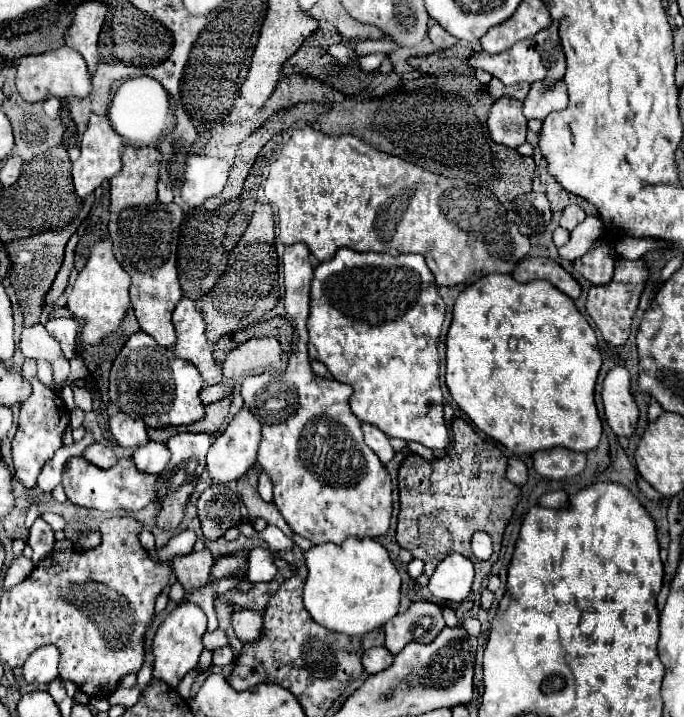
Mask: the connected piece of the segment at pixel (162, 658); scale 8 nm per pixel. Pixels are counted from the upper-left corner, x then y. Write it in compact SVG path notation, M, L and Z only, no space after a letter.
M181 602L157 628L153 638L153 676L163 680L169 686L177 686L177 682L199 662L203 652L203 634L207 630L205 612L193 602Z

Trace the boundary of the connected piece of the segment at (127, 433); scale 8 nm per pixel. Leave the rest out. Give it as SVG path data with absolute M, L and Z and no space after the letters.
M117 412L109 418L109 428L113 438L117 440L119 446L123 448L137 448L149 442L147 436L147 426L141 420L133 420L131 416Z

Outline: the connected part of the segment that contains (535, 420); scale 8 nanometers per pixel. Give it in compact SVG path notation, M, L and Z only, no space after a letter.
M509 274L479 278L457 296L445 344L445 384L453 400L479 430L501 442L515 456L557 446L583 454L597 448L601 440L601 420L593 398L601 368L597 336L573 300L561 294L553 284L545 280L521 284Z

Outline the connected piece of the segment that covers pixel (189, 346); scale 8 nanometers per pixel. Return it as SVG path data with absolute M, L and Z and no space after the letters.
M181 298L173 312L173 326L177 330L175 356L191 362L203 376L205 384L221 382L221 366L213 358L211 344L205 338L203 314L195 308L193 300Z

